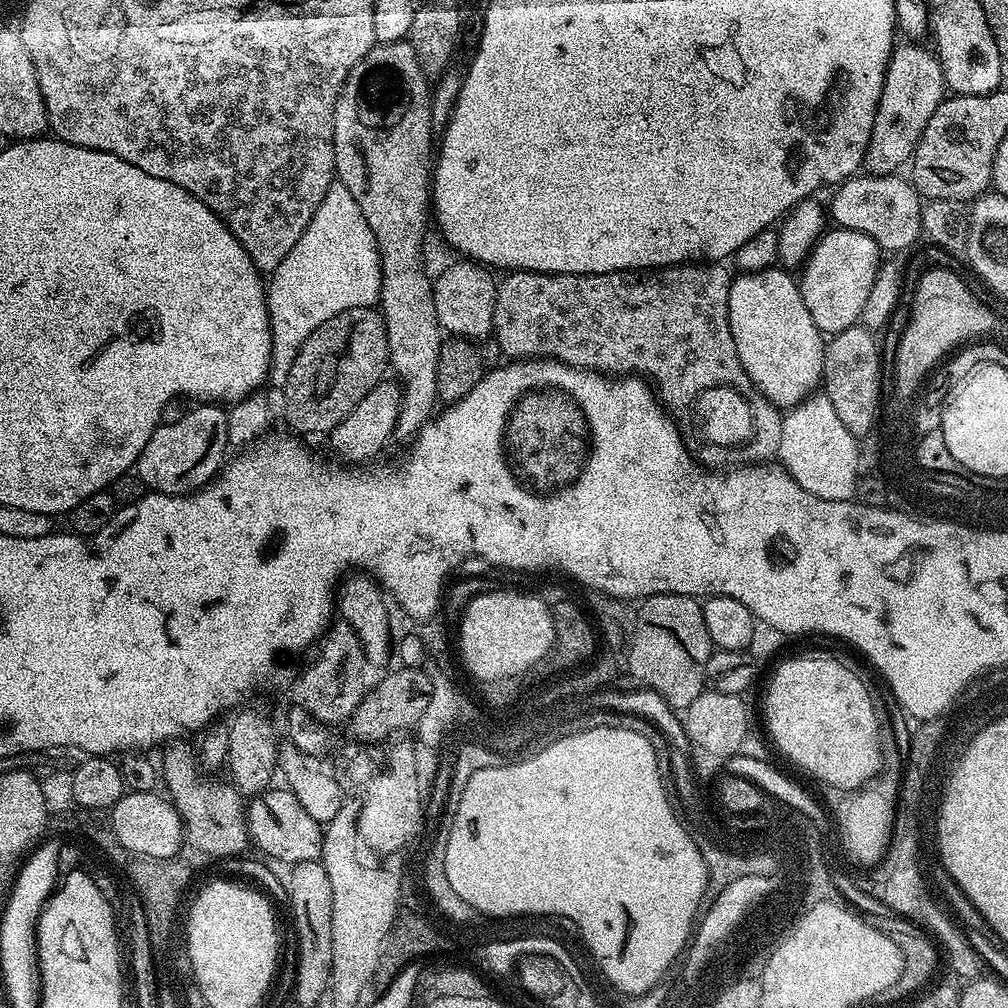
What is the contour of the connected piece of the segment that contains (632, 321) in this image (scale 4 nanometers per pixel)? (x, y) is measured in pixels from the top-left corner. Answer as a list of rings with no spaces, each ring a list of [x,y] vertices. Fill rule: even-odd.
[[[689,262],[689,263],[687,263],[687,264],[677,264],[677,265],[675,265],[675,266],[673,266],[673,267],[670,267],[670,268],[654,268],[654,269],[651,269],[651,270],[633,270],[633,271],[631,271],[631,272],[607,272],[607,273],[606,273],[606,274],[550,274],[550,273],[549,273],[549,272],[521,272],[521,271],[519,271],[519,270],[512,270],[512,271],[509,271],[509,272],[508,272],[508,273],[507,273],[507,275],[505,275],[505,276],[508,276],[508,277],[506,277],[506,278],[505,278],[505,280],[503,280],[503,279],[501,279],[501,280],[500,280],[500,281],[499,281],[499,283],[497,283],[497,285],[496,285],[496,301],[495,301],[495,302],[494,302],[494,322],[493,322],[493,323],[492,323],[492,327],[493,327],[493,329],[494,329],[494,337],[495,337],[495,336],[496,336],[496,340],[497,340],[497,342],[498,342],[498,343],[500,343],[500,348],[501,348],[501,350],[502,350],[502,351],[504,351],[504,352],[505,352],[505,354],[506,354],[506,355],[508,355],[508,358],[511,358],[511,359],[512,359],[512,360],[513,360],[513,361],[516,361],[516,362],[519,362],[519,361],[522,361],[522,360],[531,360],[531,359],[533,359],[533,358],[544,358],[544,357],[547,357],[547,356],[549,356],[549,357],[552,357],[552,358],[555,358],[555,359],[558,359],[558,360],[561,360],[561,361],[562,361],[562,363],[563,363],[563,364],[568,364],[568,365],[570,365],[570,366],[571,366],[571,367],[572,367],[572,368],[585,368],[585,370],[586,370],[586,371],[588,371],[588,372],[602,372],[602,373],[605,373],[605,374],[611,374],[611,375],[612,375],[612,376],[613,376],[613,377],[616,377],[616,378],[619,378],[619,377],[621,377],[621,376],[623,376],[623,375],[625,375],[625,374],[635,374],[635,375],[637,375],[637,376],[639,376],[639,377],[641,377],[641,378],[643,378],[643,379],[645,379],[645,380],[647,380],[647,381],[649,381],[649,382],[651,382],[651,383],[652,383],[652,384],[653,384],[653,385],[654,385],[654,391],[655,391],[655,393],[656,393],[656,395],[657,395],[657,397],[658,397],[658,399],[659,399],[659,401],[660,401],[660,403],[661,403],[661,404],[663,404],[663,405],[664,405],[664,407],[665,407],[665,409],[667,409],[667,411],[668,411],[668,412],[669,412],[669,413],[670,413],[670,415],[671,415],[671,417],[672,417],[672,419],[673,419],[673,420],[675,420],[675,421],[676,421],[676,423],[677,423],[677,425],[679,425],[679,427],[680,427],[680,428],[681,428],[681,429],[683,429],[683,431],[684,431],[684,432],[685,432],[685,433],[687,433],[687,435],[685,435],[685,436],[684,436],[684,444],[685,444],[685,446],[686,446],[686,447],[688,447],[688,451],[689,451],[689,452],[691,452],[691,453],[692,453],[692,455],[693,455],[693,456],[695,456],[695,457],[696,457],[696,459],[697,459],[697,460],[699,460],[699,461],[700,461],[700,463],[702,463],[702,464],[707,464],[707,465],[708,465],[708,467],[710,467],[710,468],[715,468],[715,469],[719,469],[719,468],[720,468],[720,467],[721,467],[721,466],[751,466],[751,465],[754,465],[754,464],[762,464],[762,463],[765,463],[765,462],[768,462],[768,461],[771,461],[771,460],[772,460],[772,459],[773,459],[773,457],[775,457],[775,456],[776,456],[776,455],[777,455],[777,453],[779,453],[779,451],[780,451],[780,443],[781,443],[781,442],[782,442],[782,412],[781,412],[781,409],[779,409],[779,408],[777,408],[777,407],[776,407],[776,405],[774,405],[774,404],[771,404],[771,403],[770,403],[770,402],[769,402],[769,401],[768,401],[768,400],[767,400],[767,398],[766,398],[766,397],[764,397],[764,395],[762,395],[762,394],[761,394],[761,393],[760,393],[760,392],[759,392],[759,391],[758,391],[758,389],[756,389],[756,387],[755,387],[755,386],[753,386],[753,384],[752,384],[752,380],[751,380],[751,378],[749,378],[749,377],[748,377],[748,375],[747,375],[747,374],[746,374],[746,370],[742,370],[742,362],[738,362],[738,349],[737,349],[737,348],[736,348],[736,347],[734,347],[734,334],[730,334],[730,286],[731,286],[731,285],[732,285],[732,281],[733,281],[733,277],[732,277],[732,276],[731,276],[731,275],[729,275],[729,276],[728,276],[728,272],[727,272],[727,270],[726,270],[726,269],[724,269],[724,267],[725,267],[725,265],[724,265],[724,264],[723,264],[723,263],[720,263],[720,262]],[[715,388],[736,388],[736,400],[735,400],[735,398],[734,398],[734,397],[732,397],[732,396],[704,396],[704,397],[702,397],[702,398],[701,398],[701,400],[700,400],[700,395],[702,395],[702,394],[703,394],[703,392],[712,392],[712,391],[714,391],[714,390],[715,390]],[[699,400],[700,400],[700,404],[701,404],[701,406],[702,406],[702,407],[704,407],[704,408],[696,408],[696,403],[698,403],[698,402],[699,402]]]

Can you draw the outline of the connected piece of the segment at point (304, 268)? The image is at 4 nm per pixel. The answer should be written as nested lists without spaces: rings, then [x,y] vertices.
[[[334,182],[326,190],[318,210],[314,210],[314,218],[306,226],[306,230],[298,238],[298,242],[282,258],[280,265],[272,271],[266,284],[268,302],[268,319],[272,321],[272,367],[271,383],[283,386],[286,374],[290,374],[290,366],[296,357],[296,351],[306,342],[306,338],[322,322],[334,318],[334,314],[342,314],[342,310],[355,308],[372,308],[380,298],[380,247],[376,245],[374,234],[362,218],[362,210],[358,210],[358,202],[354,202],[350,190],[339,182]]]

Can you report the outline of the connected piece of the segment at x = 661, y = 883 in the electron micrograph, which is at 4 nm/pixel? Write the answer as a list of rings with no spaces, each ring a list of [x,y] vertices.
[[[599,728],[598,730],[586,730],[585,732],[571,731],[568,737],[556,740],[553,744],[546,746],[540,753],[536,753],[526,760],[512,764],[500,764],[497,768],[478,770],[472,775],[470,782],[466,782],[466,786],[459,789],[458,796],[460,796],[460,801],[457,802],[456,813],[452,816],[452,829],[447,829],[446,832],[448,838],[446,850],[444,851],[446,878],[450,882],[450,886],[454,886],[454,894],[458,894],[458,898],[462,898],[469,906],[476,908],[477,911],[489,918],[497,918],[496,916],[519,918],[525,914],[531,914],[533,917],[564,916],[565,919],[570,919],[571,922],[574,922],[574,926],[577,927],[579,939],[581,941],[588,940],[588,952],[590,955],[596,956],[594,964],[598,967],[603,966],[608,972],[608,976],[613,976],[617,984],[628,988],[652,985],[658,970],[664,968],[664,963],[670,958],[664,950],[679,950],[680,939],[688,933],[688,914],[684,914],[682,904],[684,904],[684,900],[688,900],[688,894],[696,894],[696,888],[702,888],[702,868],[704,868],[704,864],[696,864],[696,848],[688,848],[688,844],[680,844],[680,832],[672,832],[672,816],[664,816],[664,796],[658,790],[661,782],[660,771],[656,765],[656,757],[650,742],[646,742],[640,734],[634,734],[634,730],[614,730],[613,728]]]

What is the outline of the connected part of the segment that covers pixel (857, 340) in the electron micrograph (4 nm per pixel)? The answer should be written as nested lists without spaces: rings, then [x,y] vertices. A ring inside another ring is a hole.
[[[853,326],[835,333],[824,350],[822,385],[832,393],[836,409],[844,417],[845,423],[857,429],[868,427],[872,404],[878,399],[878,393],[871,386],[880,382],[880,348],[872,336],[875,335],[869,329]]]

